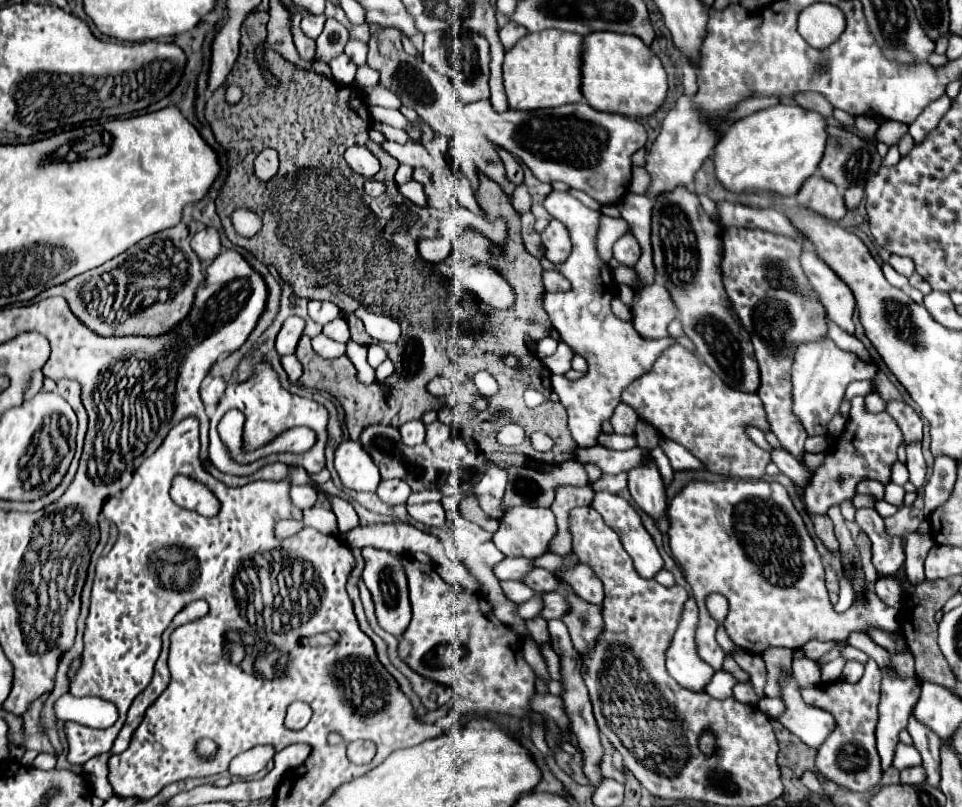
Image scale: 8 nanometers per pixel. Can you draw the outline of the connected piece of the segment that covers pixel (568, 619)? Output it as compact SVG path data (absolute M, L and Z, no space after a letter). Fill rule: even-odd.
M568 595L566 599L570 603L570 609L568 609L566 617L562 617L562 621L570 631L576 651L584 653L590 647L594 647L596 637L602 633L604 623L602 623L600 605L588 603L576 595Z

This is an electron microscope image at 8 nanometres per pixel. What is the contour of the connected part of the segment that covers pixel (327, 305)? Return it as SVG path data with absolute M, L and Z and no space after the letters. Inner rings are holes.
M310 301L308 303L310 319L320 323L320 325L326 325L328 321L336 319L338 313L340 313L340 309L334 303L330 303L330 301Z

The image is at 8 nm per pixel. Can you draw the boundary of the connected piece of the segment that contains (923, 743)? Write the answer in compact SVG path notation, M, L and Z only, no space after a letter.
M910 715L910 721L908 721L906 729L914 739L914 747L922 755L922 767L928 773L926 783L938 787L938 777L940 777L940 773L938 773L938 769L940 769L940 741L942 739L932 729L926 729L926 725L922 725L914 715Z

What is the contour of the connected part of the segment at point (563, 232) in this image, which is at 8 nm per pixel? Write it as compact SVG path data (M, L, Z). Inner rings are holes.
M552 219L550 225L544 229L542 243L546 247L546 259L552 265L562 265L562 261L566 261L566 257L570 255L570 249L572 249L568 229L556 219Z

